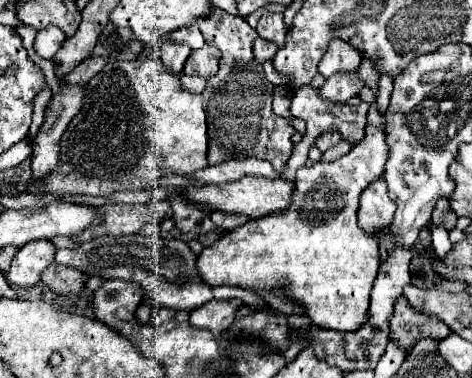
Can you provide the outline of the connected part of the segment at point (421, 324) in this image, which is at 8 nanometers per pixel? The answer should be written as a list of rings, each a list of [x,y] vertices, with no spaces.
[[[403,297],[397,299],[397,309],[391,319],[391,337],[395,337],[401,343],[401,347],[405,347],[407,351],[411,351],[415,341],[421,337],[433,335],[433,337],[443,339],[451,333],[451,329],[441,319],[423,315],[423,313],[415,313],[411,307],[401,307],[399,305],[401,301],[407,305]]]

